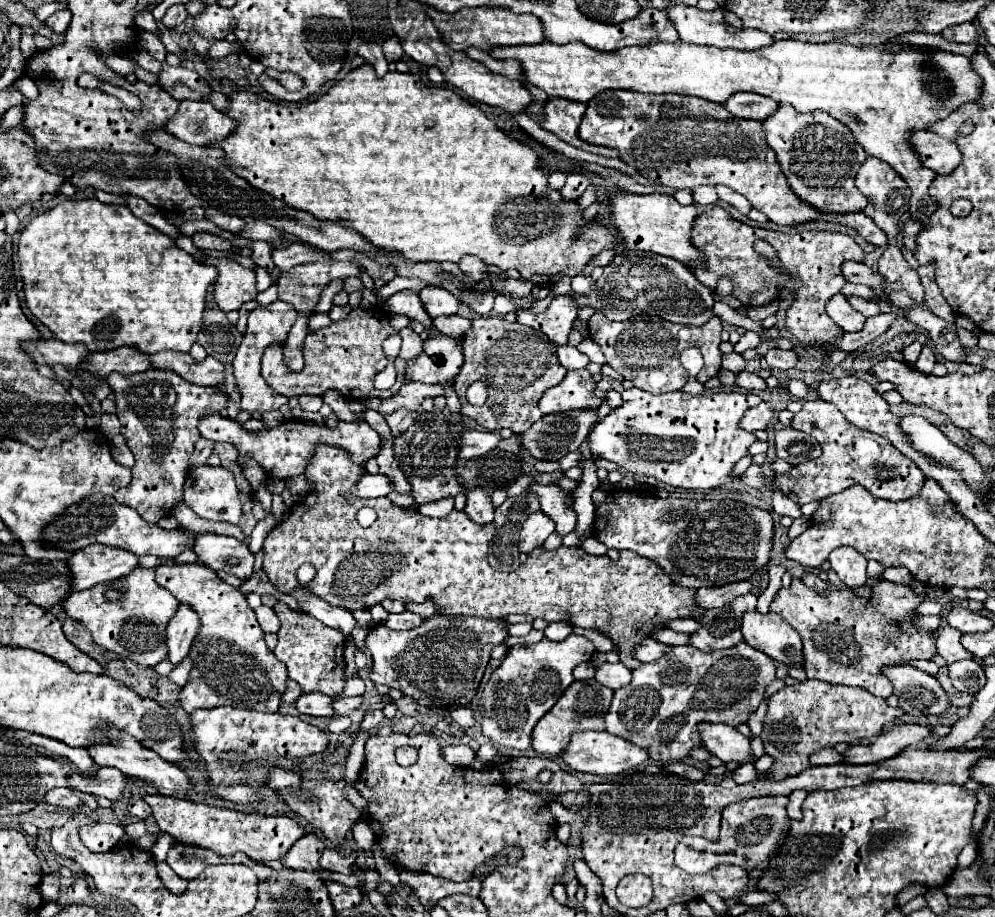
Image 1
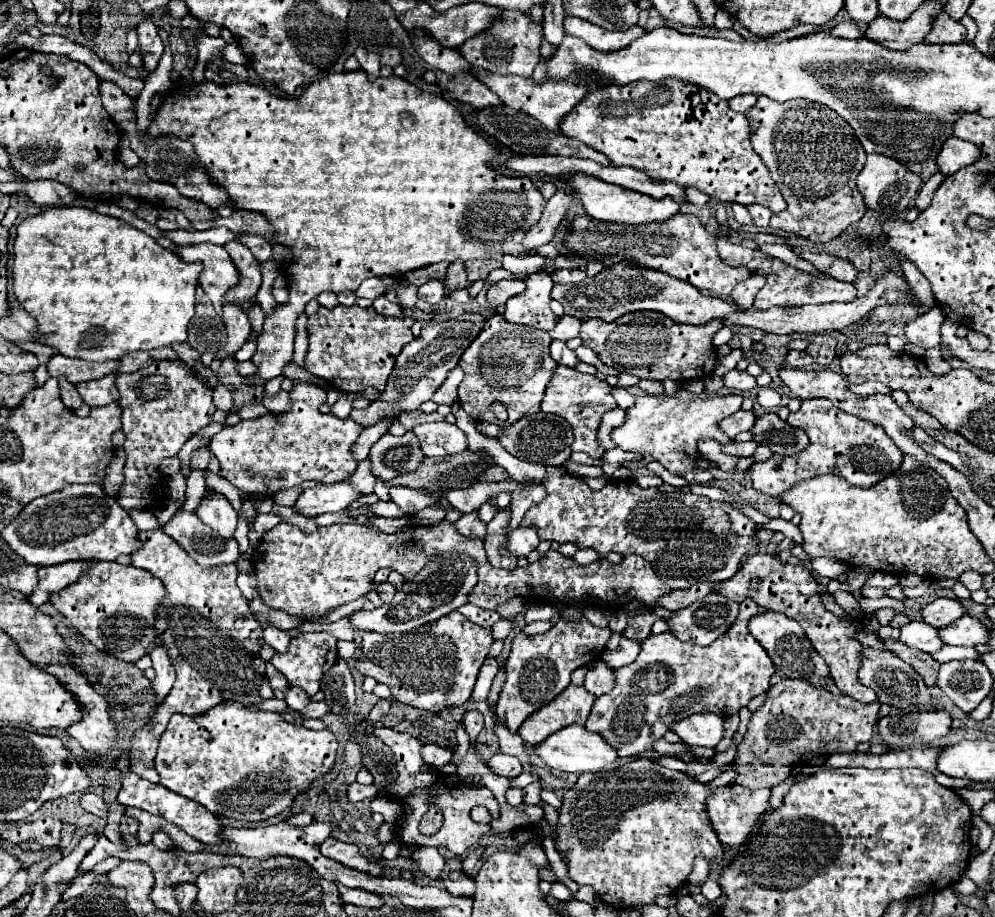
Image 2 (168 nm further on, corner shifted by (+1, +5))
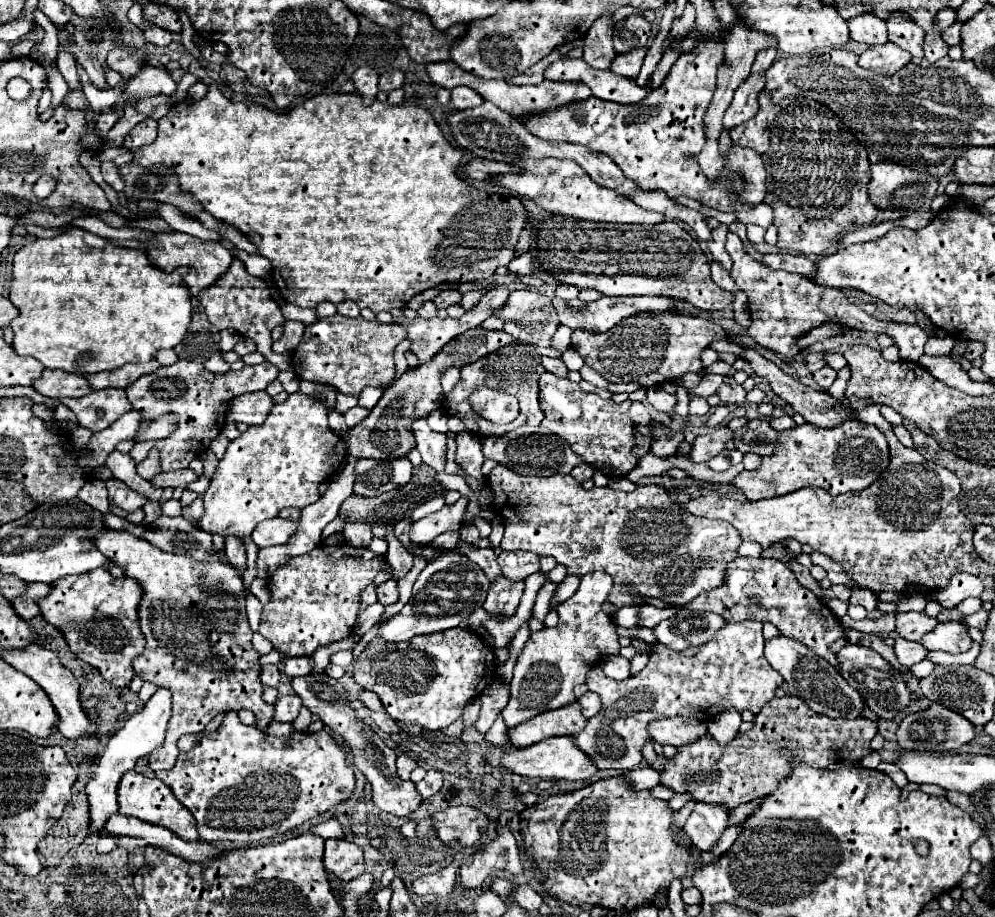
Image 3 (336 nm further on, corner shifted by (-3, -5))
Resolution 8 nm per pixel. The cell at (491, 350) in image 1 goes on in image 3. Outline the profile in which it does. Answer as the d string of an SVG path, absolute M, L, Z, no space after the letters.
M509 343L505 347L501 347L499 351L481 357L479 361L465 365L461 369L461 381L455 385L455 389L449 393L449 397L443 401L443 407L457 415L457 417L465 417L471 419L473 423L469 425L473 429L473 425L477 425L475 417L473 417L473 407L469 403L469 395L479 389L479 387L491 387L497 391L505 391L505 393L513 393L519 399L521 411L519 417L515 419L515 427L519 425L539 425L543 421L543 411L539 407L539 377L545 373L545 367L541 365L541 355L529 355L529 353L521 353L521 351L537 351L537 345L527 345L527 343Z

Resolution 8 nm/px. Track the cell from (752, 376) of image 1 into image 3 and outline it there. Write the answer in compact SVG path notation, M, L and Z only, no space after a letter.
M727 375L727 377L723 379L723 383L719 385L717 393L719 393L719 397L721 397L723 403L743 405L743 403L747 401L747 391L745 391L739 383L735 383L735 379L733 379L731 375Z

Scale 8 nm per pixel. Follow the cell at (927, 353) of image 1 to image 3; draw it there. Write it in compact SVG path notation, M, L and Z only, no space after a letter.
M731 231L727 235L725 249L727 249L727 253L731 255L731 261L733 261L731 277L733 277L735 283L737 283L737 279L741 279L739 287L749 299L749 313L751 313L751 327L747 329L749 335L755 339L755 343L785 355L785 359L789 363L793 363L797 353L799 353L799 347L797 347L795 339L799 335L803 335L805 331L809 331L811 327L815 327L819 323L825 323L825 321L839 321L839 323L843 323L847 327L853 327L853 329L887 333L897 343L897 347L901 351L901 359L919 361L919 357L923 355L923 345L927 341L927 333L919 325L879 321L879 319L867 315L865 311L861 311L855 303L851 303L841 289L817 285L815 281L811 281L807 277L801 277L801 275L795 275L795 273L775 271L775 269L755 261L751 255L743 253L741 239Z

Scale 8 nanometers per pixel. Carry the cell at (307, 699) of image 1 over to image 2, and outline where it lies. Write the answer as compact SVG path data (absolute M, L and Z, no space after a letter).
M287 687L287 691L285 691L285 703L287 703L287 707L289 709L293 709L293 711L301 711L311 699L303 693L303 689L299 689L299 687Z

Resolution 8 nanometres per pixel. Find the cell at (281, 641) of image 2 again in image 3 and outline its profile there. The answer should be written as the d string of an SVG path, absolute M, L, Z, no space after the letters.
M285 657L283 669L289 677L307 675L307 673L311 673L311 659L307 659L307 657Z

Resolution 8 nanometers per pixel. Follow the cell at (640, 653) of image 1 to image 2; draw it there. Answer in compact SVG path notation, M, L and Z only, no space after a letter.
M623 637L621 643L619 643L619 647L617 647L615 651L605 651L605 653L601 653L601 659L603 659L603 663L605 663L607 667L619 669L619 667L623 667L623 665L633 663L633 661L637 659L639 651L641 651L641 645L639 645L639 643L629 641L629 639Z

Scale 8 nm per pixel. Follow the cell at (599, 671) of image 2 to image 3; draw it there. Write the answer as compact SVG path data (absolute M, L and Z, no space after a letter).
M587 691L587 693L579 699L579 703L581 703L581 709L583 709L583 715L585 715L585 717L593 717L593 715L597 715L597 713L601 711L601 699L599 699L599 695L593 693L593 691Z

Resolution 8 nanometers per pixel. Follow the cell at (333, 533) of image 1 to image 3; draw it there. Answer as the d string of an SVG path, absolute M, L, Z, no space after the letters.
M347 543L317 545L305 555L291 557L269 579L271 599L263 607L259 633L287 657L311 655L315 647L351 635L359 613L361 591L371 585L377 573L393 575L393 567L383 555Z

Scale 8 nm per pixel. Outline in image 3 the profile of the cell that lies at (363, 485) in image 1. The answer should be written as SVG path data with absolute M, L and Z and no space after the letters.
M273 517L267 519L263 523L259 523L251 535L251 539L255 541L257 547L273 547L273 545L283 545L287 543L293 533L297 531L299 521L295 519L281 519L281 517Z

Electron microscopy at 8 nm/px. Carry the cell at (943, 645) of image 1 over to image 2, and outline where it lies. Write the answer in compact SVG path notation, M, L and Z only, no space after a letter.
M913 621L901 627L901 643L905 643L907 647L919 649L923 653L935 653L937 649L943 647L943 641L939 641L937 629L931 625L925 625L923 621Z

